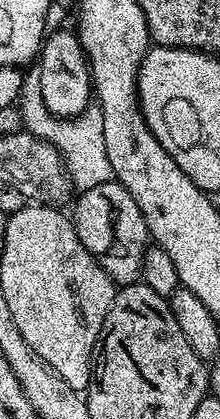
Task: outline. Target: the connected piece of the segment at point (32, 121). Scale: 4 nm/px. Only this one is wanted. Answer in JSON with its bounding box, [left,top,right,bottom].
[20,76,115,190]

